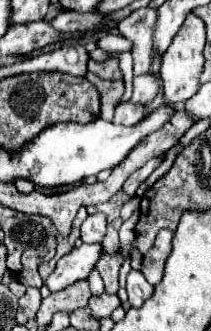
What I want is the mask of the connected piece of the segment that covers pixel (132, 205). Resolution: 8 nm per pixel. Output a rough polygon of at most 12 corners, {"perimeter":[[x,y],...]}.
{"perimeter":[[134,196],[123,205],[120,217],[129,219],[139,209],[141,198]]}

